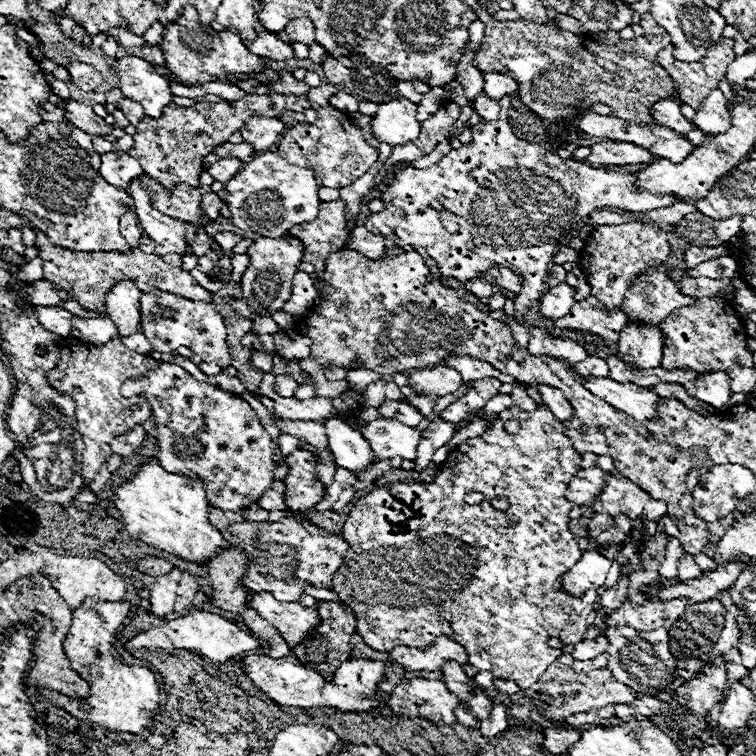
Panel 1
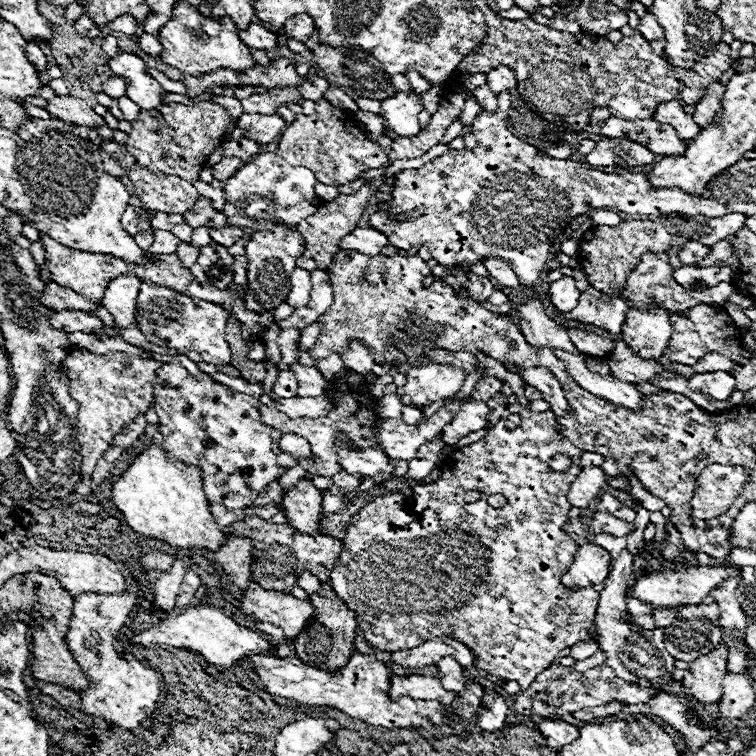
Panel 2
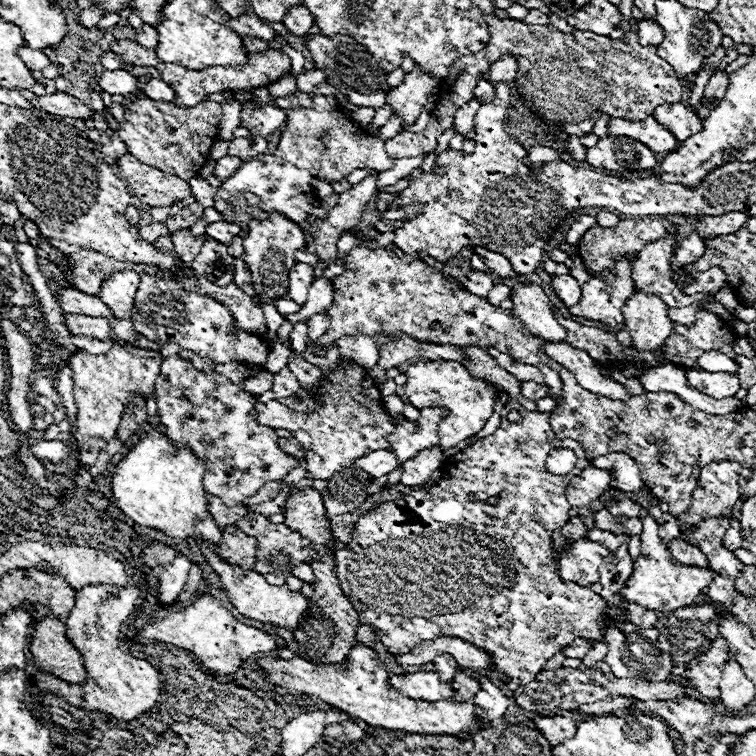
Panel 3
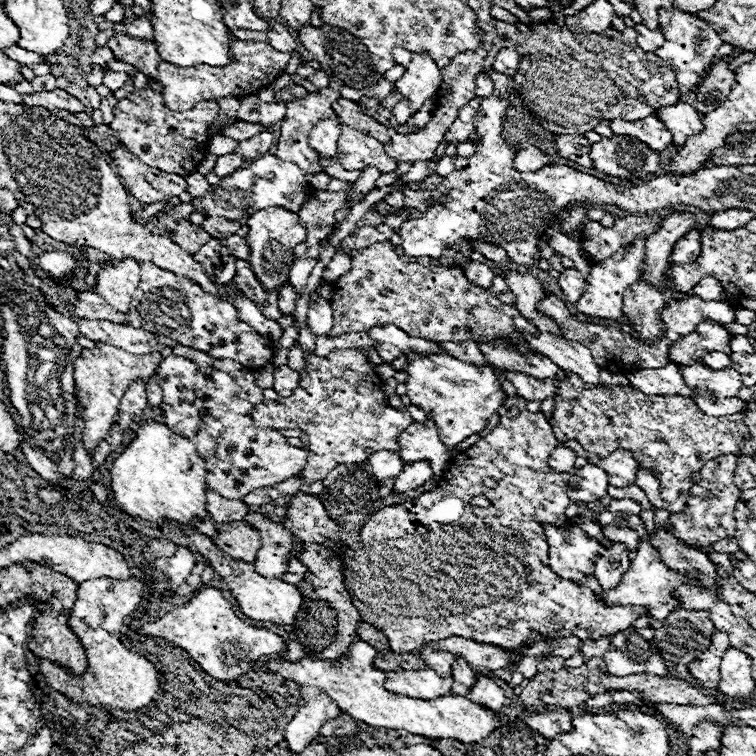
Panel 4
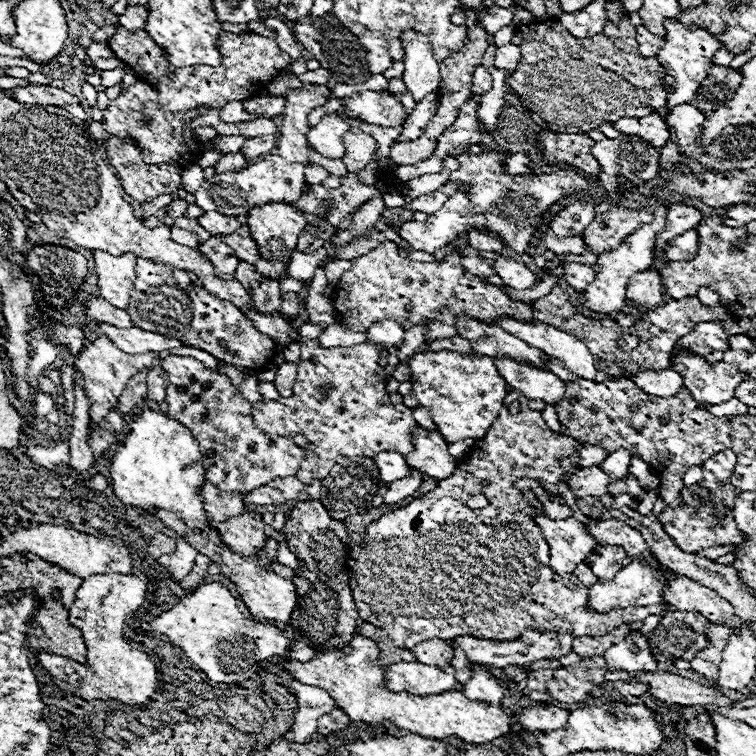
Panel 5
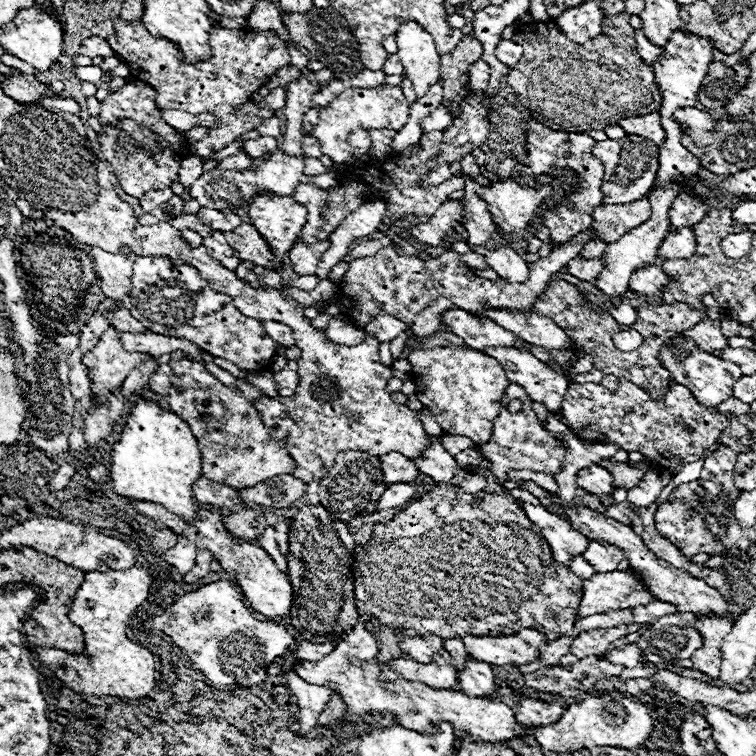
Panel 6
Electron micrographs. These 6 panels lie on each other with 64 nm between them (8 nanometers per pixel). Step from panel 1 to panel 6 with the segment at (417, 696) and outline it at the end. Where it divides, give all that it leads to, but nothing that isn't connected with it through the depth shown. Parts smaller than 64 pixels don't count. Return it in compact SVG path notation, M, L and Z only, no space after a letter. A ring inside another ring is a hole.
M446 650L432 656L430 664L420 664L410 658L394 658L388 662L388 668L400 674L404 680L422 682L430 688L450 688L456 680L456 668L452 666L452 658Z

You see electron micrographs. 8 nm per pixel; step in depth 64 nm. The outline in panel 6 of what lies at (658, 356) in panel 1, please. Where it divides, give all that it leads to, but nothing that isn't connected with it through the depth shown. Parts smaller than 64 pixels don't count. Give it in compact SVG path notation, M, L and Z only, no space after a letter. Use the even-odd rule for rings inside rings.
M652 264L652 266L642 266L640 270L636 270L636 274L632 274L630 278L630 290L638 292L638 294L660 294L668 284L668 276L664 276L664 270L660 264Z

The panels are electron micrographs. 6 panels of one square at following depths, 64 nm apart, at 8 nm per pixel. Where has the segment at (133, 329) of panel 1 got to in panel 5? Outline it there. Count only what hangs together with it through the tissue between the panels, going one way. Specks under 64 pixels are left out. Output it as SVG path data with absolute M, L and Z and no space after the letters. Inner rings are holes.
M92 252L96 262L96 276L100 286L100 296L106 302L112 302L112 306L126 310L132 284L134 284L134 266L136 256L132 252L122 256L112 256L106 252Z

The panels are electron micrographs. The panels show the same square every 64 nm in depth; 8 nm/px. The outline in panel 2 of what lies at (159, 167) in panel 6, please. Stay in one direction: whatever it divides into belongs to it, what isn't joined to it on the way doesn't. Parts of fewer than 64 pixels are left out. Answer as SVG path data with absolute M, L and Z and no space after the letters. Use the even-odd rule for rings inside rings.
M134 162L128 168L128 180L132 184L132 192L140 196L140 200L150 208L150 210L160 210L160 212L178 212L184 214L188 212L194 202L200 198L196 188L182 178L176 176L162 176L146 170L146 166L140 166Z

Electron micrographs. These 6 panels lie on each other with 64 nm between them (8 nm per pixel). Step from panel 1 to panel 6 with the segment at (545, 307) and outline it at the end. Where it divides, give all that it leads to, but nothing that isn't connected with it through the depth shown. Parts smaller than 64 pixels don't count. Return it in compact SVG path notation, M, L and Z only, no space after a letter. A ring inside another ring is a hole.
M574 258L572 262L568 262L568 272L572 274L572 276L576 276L576 278L580 278L580 280L584 280L584 282L590 282L590 280L594 280L598 274L600 274L600 270L606 266L606 262L604 262L604 258L590 258L590 260L584 260L584 258Z

